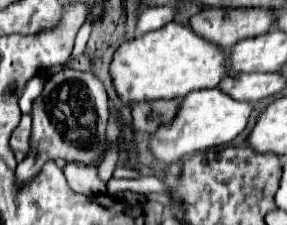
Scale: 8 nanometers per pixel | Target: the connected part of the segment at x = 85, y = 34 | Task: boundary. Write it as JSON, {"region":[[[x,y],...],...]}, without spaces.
{"region":[[[87,19],[86,22],[81,26],[75,38],[72,54],[67,60],[66,64],[69,64],[73,58],[84,52],[88,39],[91,35],[92,27],[93,23],[90,19]]]}

